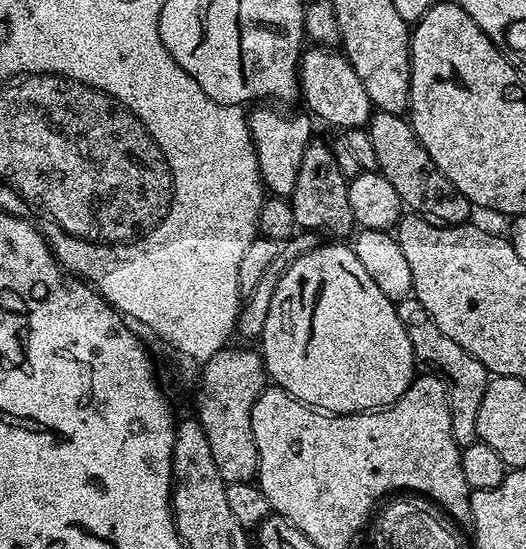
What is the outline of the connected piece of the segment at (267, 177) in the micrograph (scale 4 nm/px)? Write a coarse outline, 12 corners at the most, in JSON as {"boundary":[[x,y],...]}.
{"boundary":[[307,112],[247,114],[260,180],[291,198],[314,140]]}

